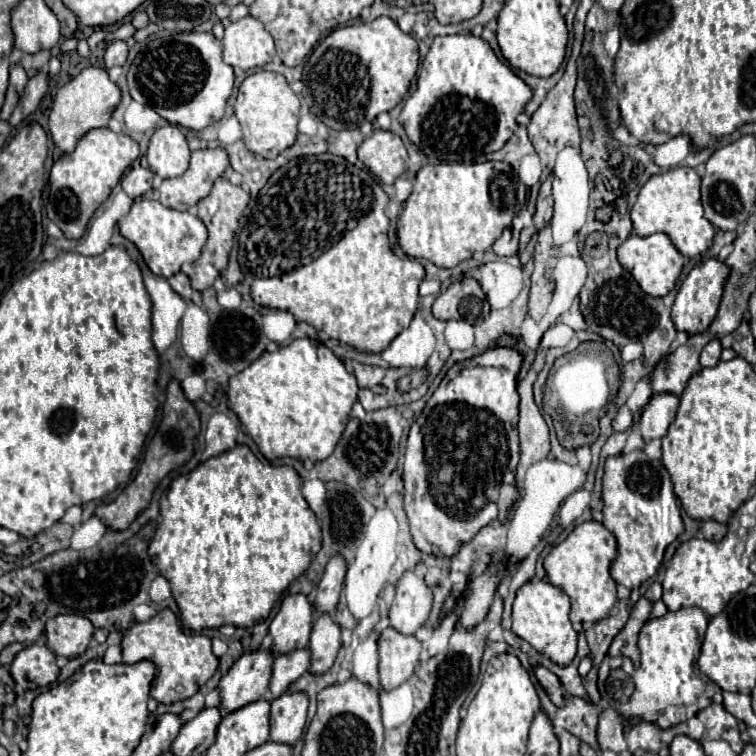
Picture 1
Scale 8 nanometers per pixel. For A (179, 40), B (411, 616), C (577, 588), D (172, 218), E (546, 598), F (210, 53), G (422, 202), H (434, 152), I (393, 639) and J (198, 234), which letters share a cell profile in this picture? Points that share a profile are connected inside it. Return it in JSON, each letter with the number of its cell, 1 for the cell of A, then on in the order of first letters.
{"A":1,"B":2,"C":3,"D":4,"E":5,"F":1,"G":6,"H":7,"I":8,"J":4}

